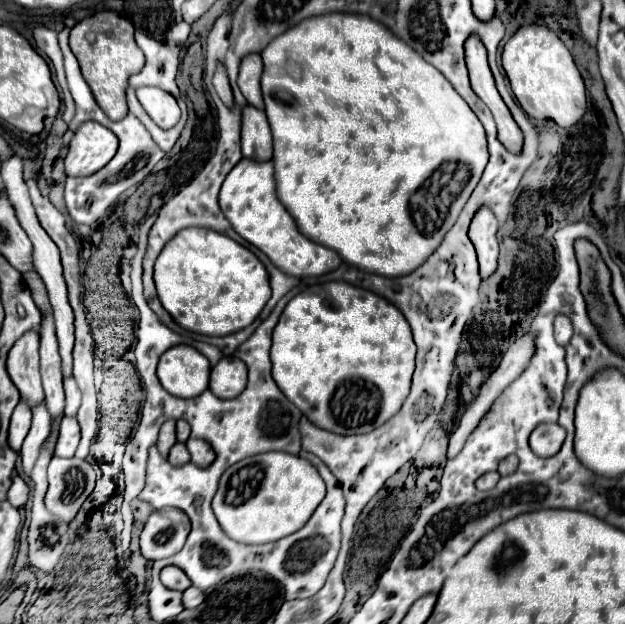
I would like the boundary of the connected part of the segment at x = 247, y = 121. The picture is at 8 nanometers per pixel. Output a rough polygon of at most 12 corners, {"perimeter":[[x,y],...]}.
{"perimeter":[[247,104],[241,148],[251,160],[273,156],[271,128],[263,110]]}

